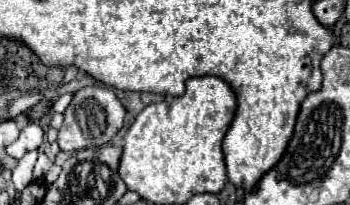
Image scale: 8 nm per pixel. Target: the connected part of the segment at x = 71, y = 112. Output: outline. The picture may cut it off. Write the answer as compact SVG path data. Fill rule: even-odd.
M85 86L73 94L73 100L63 112L63 116L65 120L63 120L63 126L59 128L57 144L63 152L77 152L83 148L99 148L105 142L109 142L123 128L125 108L111 88Z

